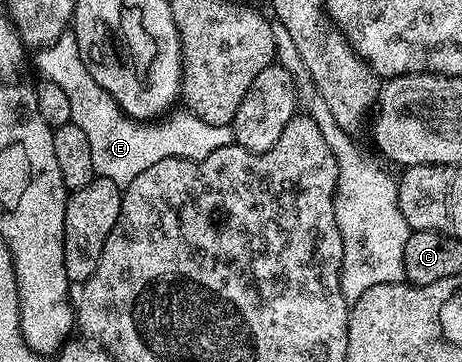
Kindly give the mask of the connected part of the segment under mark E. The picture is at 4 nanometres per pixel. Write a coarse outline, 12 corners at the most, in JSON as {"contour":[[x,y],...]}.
{"contour":[[76,35],[34,68],[70,102],[97,176],[126,186],[154,162],[201,160],[234,143],[191,114],[124,115],[82,62]]}

